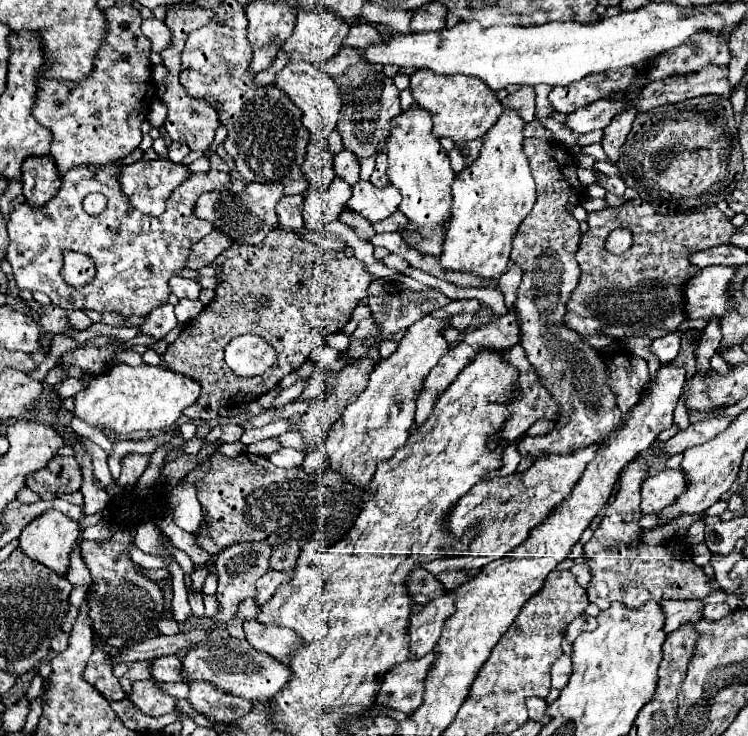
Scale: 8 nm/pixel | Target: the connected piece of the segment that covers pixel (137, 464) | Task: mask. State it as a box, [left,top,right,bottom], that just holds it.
[115,455,150,487]

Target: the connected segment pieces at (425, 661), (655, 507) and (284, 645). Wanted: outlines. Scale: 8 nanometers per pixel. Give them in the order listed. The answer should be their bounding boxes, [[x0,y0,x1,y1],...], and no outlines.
[[376,653,432,713],[640,469,684,513],[244,621,300,659]]

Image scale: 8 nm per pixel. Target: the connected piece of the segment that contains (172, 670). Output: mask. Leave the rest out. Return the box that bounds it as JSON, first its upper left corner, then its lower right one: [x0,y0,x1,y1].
[150,655,184,681]

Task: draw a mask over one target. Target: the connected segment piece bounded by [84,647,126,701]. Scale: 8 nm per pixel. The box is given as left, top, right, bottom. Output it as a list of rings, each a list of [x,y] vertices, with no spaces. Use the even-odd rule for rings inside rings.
[[[96,647],[90,659],[92,661],[84,669],[84,681],[90,683],[96,691],[100,691],[108,701],[124,699],[126,693],[122,691],[118,679],[112,675],[112,665],[106,661],[108,655]]]

